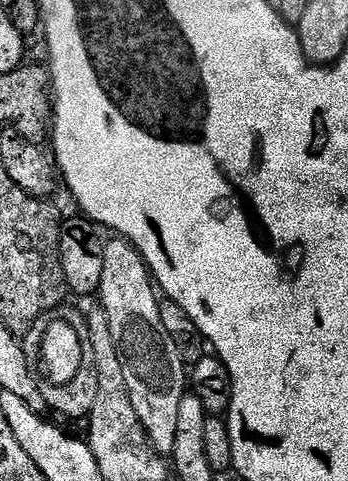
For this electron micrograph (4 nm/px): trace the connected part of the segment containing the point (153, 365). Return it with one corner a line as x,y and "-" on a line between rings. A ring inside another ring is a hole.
123,238
109,239
104,245
98,304
106,314
106,322
110,322
110,334
114,334
114,346
120,355
122,375
126,377
126,390
134,405
134,414
138,414
148,441
157,452
165,458
171,457
174,440
178,438
178,409
189,387
190,376
182,354
178,354
178,346
174,346
174,338
170,338
170,334
166,334
166,326
162,326
158,288
148,264
140,256
140,251

